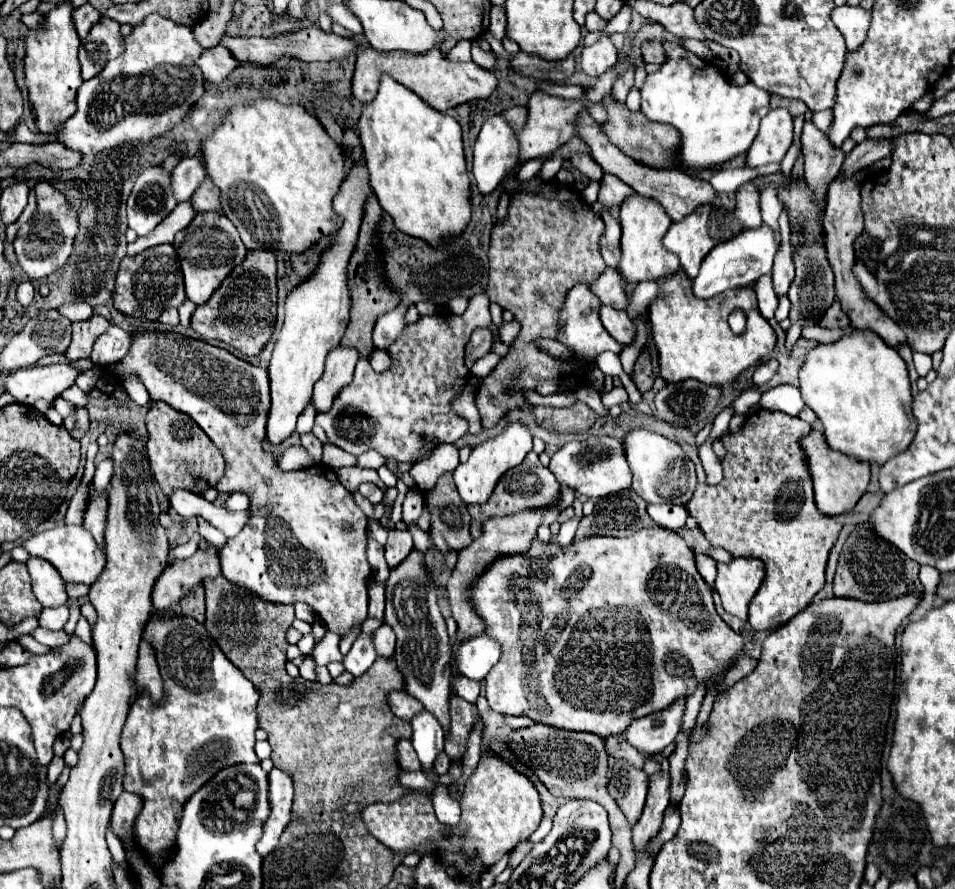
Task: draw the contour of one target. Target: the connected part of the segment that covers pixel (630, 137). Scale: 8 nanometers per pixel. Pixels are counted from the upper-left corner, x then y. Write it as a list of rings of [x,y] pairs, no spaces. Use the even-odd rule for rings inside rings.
[[[611,94],[603,98],[601,102],[607,110],[607,120],[601,122],[601,130],[603,134],[607,134],[607,138],[617,144],[617,148],[621,148],[627,156],[631,156],[633,160],[647,164],[651,168],[675,168],[677,160],[675,160],[675,148],[679,144],[679,134],[673,126],[669,124],[661,124],[661,122],[653,122],[647,120],[647,116],[643,116],[643,112],[631,112],[623,102],[617,102]]]

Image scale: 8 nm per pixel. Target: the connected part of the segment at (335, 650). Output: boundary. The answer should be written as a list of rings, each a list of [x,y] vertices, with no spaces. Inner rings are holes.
[[[327,632],[327,634],[319,640],[319,644],[315,646],[315,650],[313,650],[313,660],[315,660],[315,664],[327,666],[327,664],[333,662],[333,660],[343,660],[343,656],[341,656],[341,652],[339,652],[339,642],[341,642],[339,636],[335,636],[333,632]]]

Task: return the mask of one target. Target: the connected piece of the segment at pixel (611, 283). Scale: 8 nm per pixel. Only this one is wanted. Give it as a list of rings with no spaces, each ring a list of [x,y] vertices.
[[[607,268],[597,280],[589,284],[589,288],[603,304],[613,306],[617,310],[625,310],[627,294],[623,290],[623,280],[615,268]]]

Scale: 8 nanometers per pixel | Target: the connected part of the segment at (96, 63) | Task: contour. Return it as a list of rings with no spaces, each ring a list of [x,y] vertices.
[[[103,16],[101,22],[91,28],[87,38],[81,40],[79,60],[83,80],[97,76],[105,68],[105,64],[117,58],[121,52],[123,52],[123,36],[119,32],[119,24]]]

